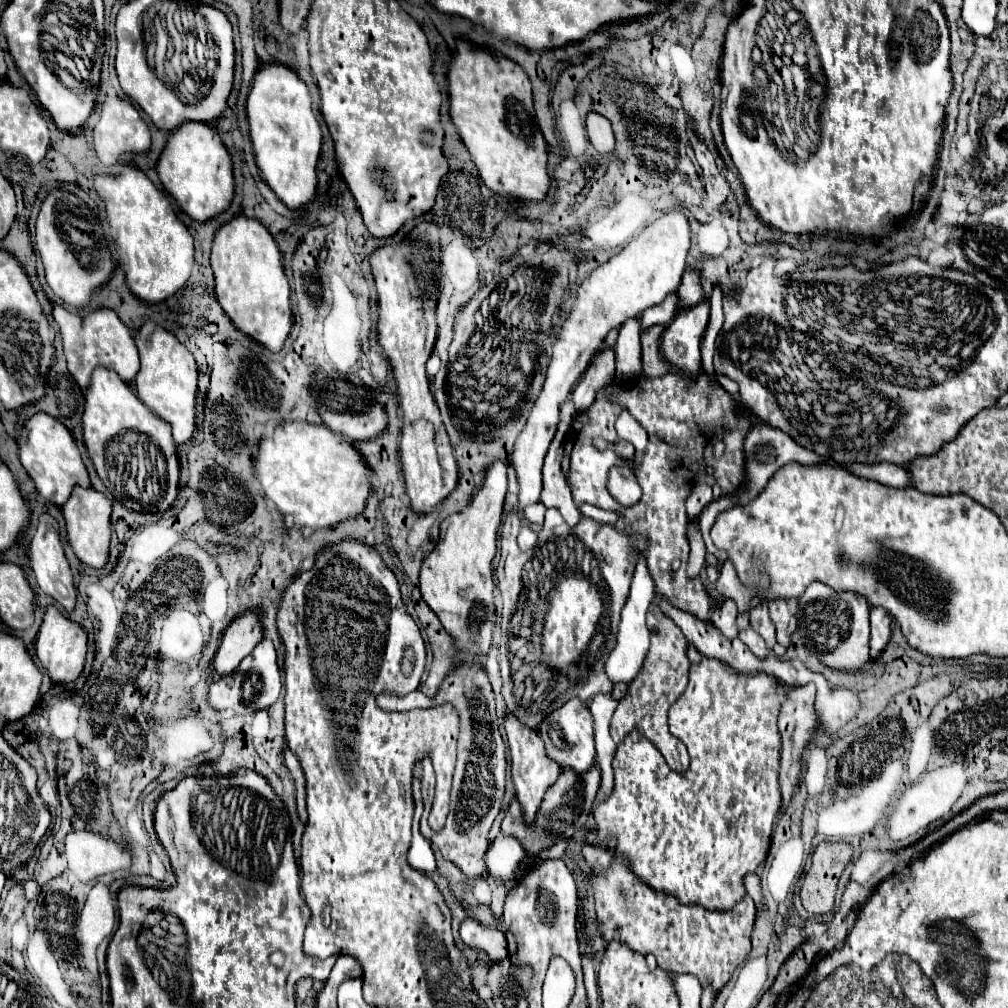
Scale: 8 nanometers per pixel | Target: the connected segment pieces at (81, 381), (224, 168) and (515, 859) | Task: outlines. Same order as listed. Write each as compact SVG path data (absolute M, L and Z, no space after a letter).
M54 305L52 317L60 327L64 357L68 361L68 371L82 389L86 389L90 385L90 375L98 365L114 369L124 381L132 381L136 377L136 373L140 369L140 361L138 361L138 349L132 339L132 331L120 321L120 317L112 309L100 307L92 313L88 313L86 317L80 317L80 315L66 311L60 305Z
M184 121L180 127L176 127L168 135L166 147L156 165L156 173L162 187L194 221L212 219L214 215L222 213L234 197L232 161L222 139L210 123Z
M498 835L488 851L486 851L486 873L496 881L496 883L510 883L516 879L518 869L522 865L524 859L528 859L530 855L524 853L524 847L520 845L520 841L516 837L510 835Z

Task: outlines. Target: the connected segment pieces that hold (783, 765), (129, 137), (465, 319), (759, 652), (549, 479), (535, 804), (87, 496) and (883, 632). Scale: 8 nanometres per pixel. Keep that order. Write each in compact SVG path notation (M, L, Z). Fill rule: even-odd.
M808 683L804 687L786 687L788 701L782 705L778 727L782 735L782 755L780 755L780 793L782 793L782 813L790 805L792 797L798 793L802 785L802 755L812 741L814 727L816 727L816 713L814 713L814 699L816 699L816 687L814 683Z
M106 95L104 101L100 103L100 121L94 127L94 145L100 161L104 165L112 165L118 155L134 151L134 153L144 153L150 149L150 131L146 121L140 117L136 107L130 101L120 99L118 95Z
M468 301L464 307L460 307L458 315L456 315L456 323L454 323L454 339L452 339L452 347L466 347L470 337L476 333L476 321L474 321L474 313L478 311L476 303Z
M744 629L744 631L740 631L738 637L740 637L742 643L748 645L748 649L750 649L756 657L760 657L760 659L768 657L768 647L766 647L764 639L762 639L754 629Z
M564 423L558 425L556 437L552 441L548 449L548 455L544 460L542 469L543 489L540 501L544 503L547 508L556 508L564 521L574 527L582 513L578 511L578 507L574 504L570 488L561 471L561 462L564 454L564 445L568 435L568 427Z
M506 713L504 729L506 729L506 737L508 737L508 747L510 747L512 781L514 781L514 787L516 787L516 799L518 799L518 803L522 807L524 821L528 821L528 825L534 825L538 809L540 809L540 803L544 799L544 793L556 783L556 779L562 773L562 767L546 755L544 741L540 739L540 735L534 729L526 727L512 713Z
M74 487L68 501L62 505L62 513L68 529L68 543L74 549L76 557L90 567L104 567L108 561L108 545L110 545L110 513L112 503L96 489Z
M872 607L870 611L870 657L876 659L892 633L892 617L884 607Z

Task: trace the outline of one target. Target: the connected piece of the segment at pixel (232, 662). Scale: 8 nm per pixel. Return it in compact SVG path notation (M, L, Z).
M244 611L238 615L220 639L220 647L212 657L212 669L220 677L230 675L244 657L262 641L262 623L256 611Z

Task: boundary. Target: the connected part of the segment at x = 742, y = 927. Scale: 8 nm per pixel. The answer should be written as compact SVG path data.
M620 859L610 865L604 877L590 871L590 881L596 917L604 937L618 939L642 955L654 953L658 967L664 971L692 973L702 987L712 985L720 991L750 953L756 906L747 895L732 911L708 911L680 905L678 901L672 901L672 897L660 897L660 893L652 893L648 885L636 881L632 871Z

